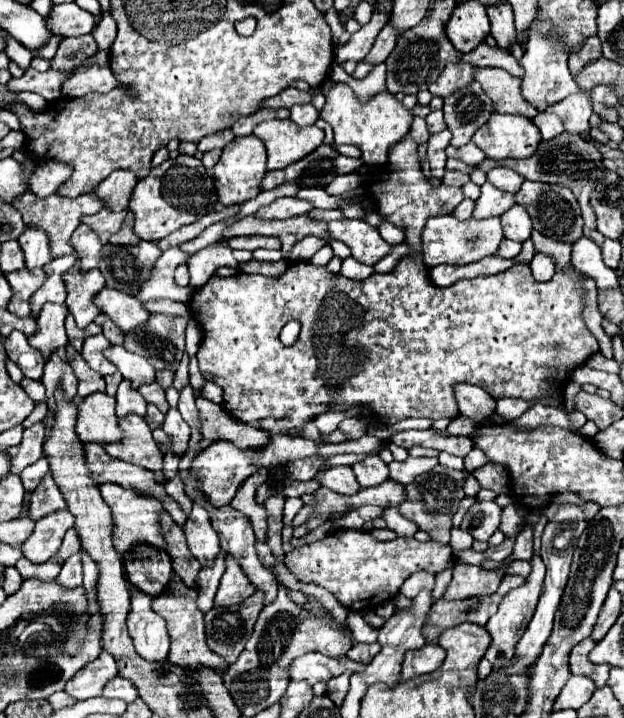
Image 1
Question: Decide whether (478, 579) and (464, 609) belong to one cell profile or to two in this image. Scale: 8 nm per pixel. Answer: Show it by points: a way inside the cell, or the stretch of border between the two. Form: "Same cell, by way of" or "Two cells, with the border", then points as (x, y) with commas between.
Two cells, with the border (443, 597), (446, 601), (453, 601), (490, 596), (497, 591), (505, 572)

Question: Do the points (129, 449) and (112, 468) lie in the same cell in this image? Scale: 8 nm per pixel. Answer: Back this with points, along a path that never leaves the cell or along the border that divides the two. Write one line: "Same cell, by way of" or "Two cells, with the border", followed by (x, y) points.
Two cells, with the border (103, 445), (105, 452), (110, 457), (118, 458), (123, 462), (142, 466), (150, 470), (156, 481), (163, 484)

